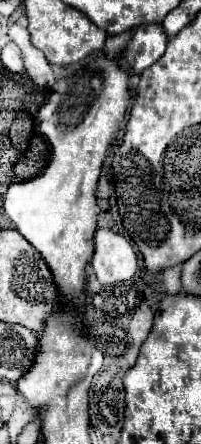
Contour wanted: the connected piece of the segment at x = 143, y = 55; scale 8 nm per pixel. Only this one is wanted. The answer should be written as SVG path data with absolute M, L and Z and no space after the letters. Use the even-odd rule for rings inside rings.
M149 25L149 29L137 29L133 39L127 43L121 61L131 69L131 73L141 73L165 53L167 43L169 37L165 37L165 29L161 29L161 25Z

